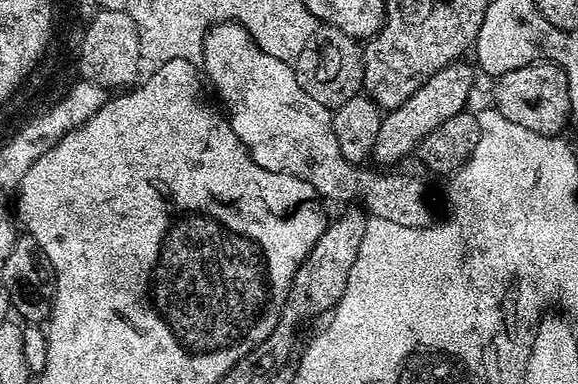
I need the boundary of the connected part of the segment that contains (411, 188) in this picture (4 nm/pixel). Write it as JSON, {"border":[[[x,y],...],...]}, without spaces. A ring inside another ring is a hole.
{"border":[[[223,22],[211,27],[204,37],[200,64],[203,75],[205,72],[225,106],[223,109],[234,128],[234,134],[248,147],[248,153],[260,167],[267,171],[297,176],[304,183],[309,183],[327,201],[344,202],[343,204],[358,201],[373,217],[388,220],[392,224],[414,229],[426,226],[432,206],[425,202],[425,192],[428,189],[425,181],[397,172],[380,170],[378,173],[370,169],[370,166],[360,167],[347,162],[335,139],[330,109],[314,100],[298,84],[291,63],[263,53],[244,26]]]}

